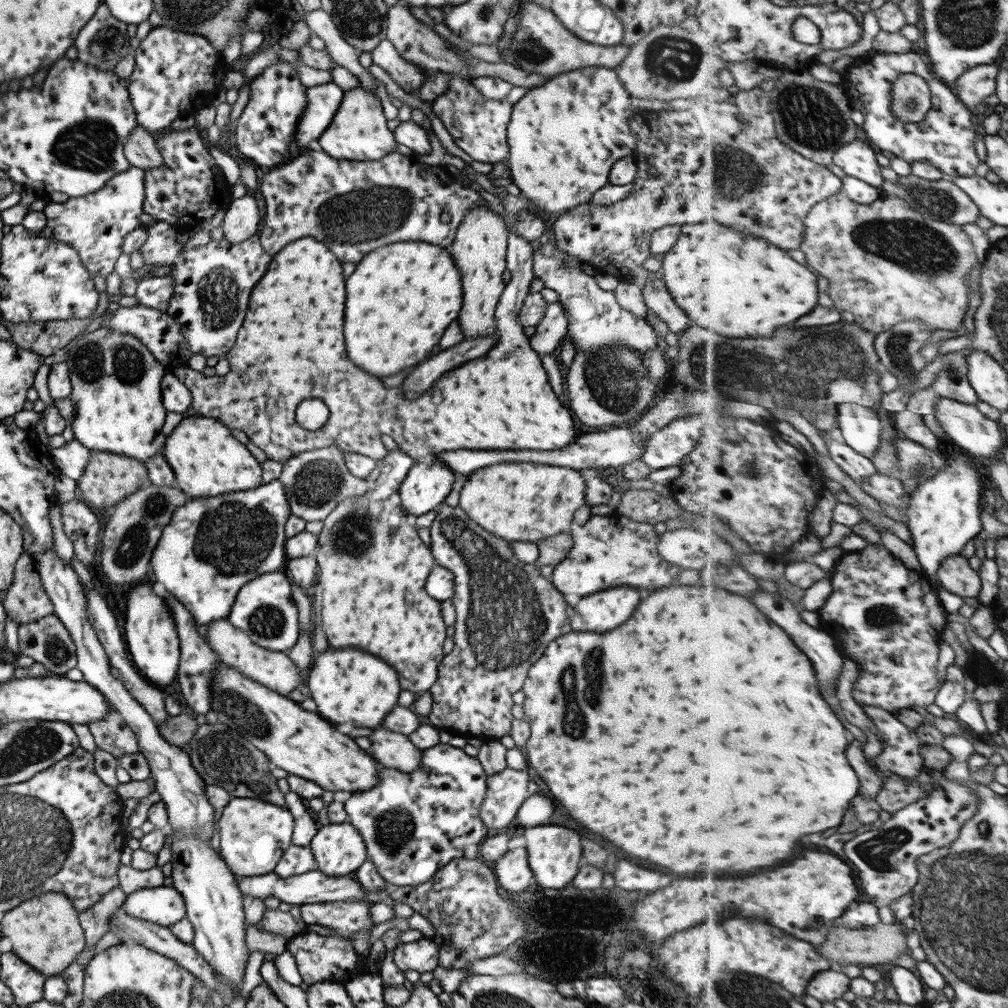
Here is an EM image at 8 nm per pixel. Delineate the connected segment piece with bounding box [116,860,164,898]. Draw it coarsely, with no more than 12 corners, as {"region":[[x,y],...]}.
{"region":[[124,860],[116,876],[126,898],[137,890],[162,886],[159,867],[134,870]]}

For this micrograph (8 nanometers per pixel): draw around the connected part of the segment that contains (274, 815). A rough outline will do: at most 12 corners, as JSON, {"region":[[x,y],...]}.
{"region":[[231,797],[220,856],[237,878],[272,872],[291,845],[291,813]]}

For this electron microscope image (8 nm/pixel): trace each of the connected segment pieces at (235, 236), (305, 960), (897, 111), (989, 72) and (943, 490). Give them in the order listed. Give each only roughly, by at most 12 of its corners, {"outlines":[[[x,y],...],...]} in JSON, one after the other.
{"outlines":[[[251,194],[230,201],[221,222],[232,244],[253,236],[259,208]],[[302,932],[285,951],[305,984],[362,972],[345,937]],[[899,74],[891,110],[903,122],[923,122],[931,110],[926,82]],[[999,63],[980,64],[951,86],[967,107],[996,94]],[[967,456],[912,492],[923,571],[983,532],[983,476]]]}

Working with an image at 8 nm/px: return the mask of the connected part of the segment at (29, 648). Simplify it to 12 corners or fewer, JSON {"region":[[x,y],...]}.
{"region":[[54,615],[18,624],[20,656],[52,676],[75,668],[75,645]]}

